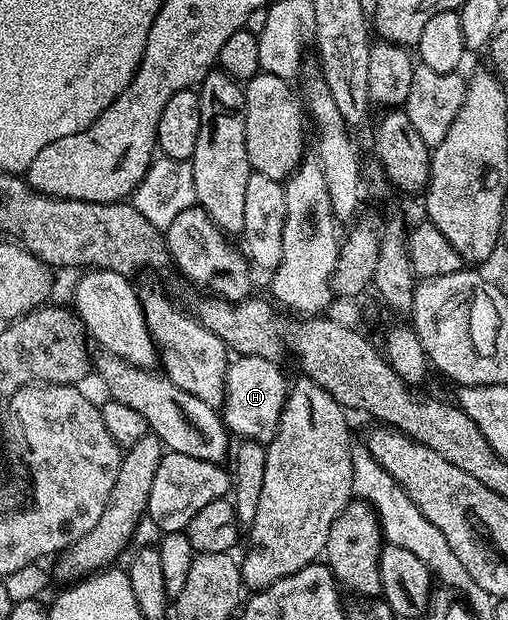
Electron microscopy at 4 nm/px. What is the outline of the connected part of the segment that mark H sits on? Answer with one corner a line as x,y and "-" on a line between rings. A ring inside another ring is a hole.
255,354
235,357
226,367
226,398
220,413
231,435
245,440
269,444
282,423
282,409
288,393
288,378
282,375
279,363
273,358
261,358

